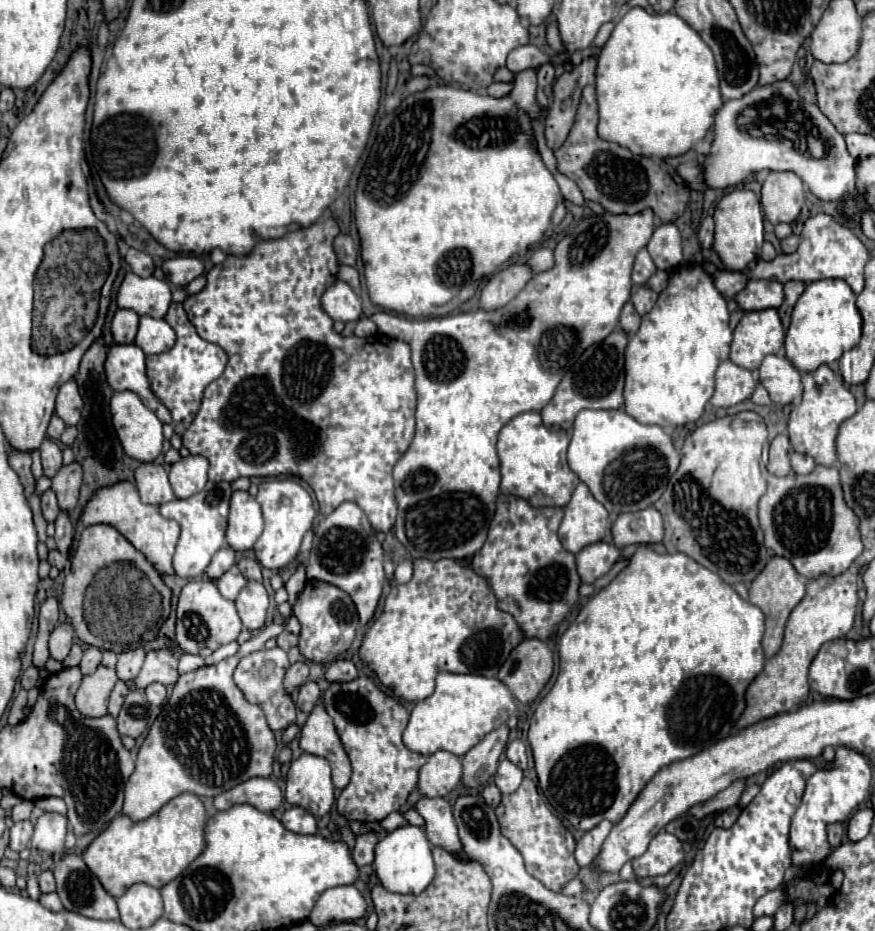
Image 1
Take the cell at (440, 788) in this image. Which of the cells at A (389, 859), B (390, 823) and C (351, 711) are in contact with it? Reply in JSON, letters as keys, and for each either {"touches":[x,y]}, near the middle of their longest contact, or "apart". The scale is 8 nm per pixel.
{"A":"apart","B":"apart","C":{"touches":[418,773]}}

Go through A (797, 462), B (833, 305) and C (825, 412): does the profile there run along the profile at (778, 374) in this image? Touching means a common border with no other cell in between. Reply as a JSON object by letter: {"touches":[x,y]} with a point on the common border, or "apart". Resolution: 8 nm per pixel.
{"A":"apart","B":{"touches":[791,363]},"C":{"touches":[801,385]}}

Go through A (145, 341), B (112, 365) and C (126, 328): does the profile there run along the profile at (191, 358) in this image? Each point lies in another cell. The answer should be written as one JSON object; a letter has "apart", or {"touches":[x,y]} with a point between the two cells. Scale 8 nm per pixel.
{"A":{"touches":[174,341]},"B":{"touches":[154,393]},"C":"apart"}

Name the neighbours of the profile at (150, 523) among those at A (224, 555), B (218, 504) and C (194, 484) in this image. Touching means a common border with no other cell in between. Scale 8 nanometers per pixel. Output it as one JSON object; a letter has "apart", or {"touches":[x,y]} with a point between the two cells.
{"A":"apart","B":{"touches":[178,537]},"C":"apart"}

